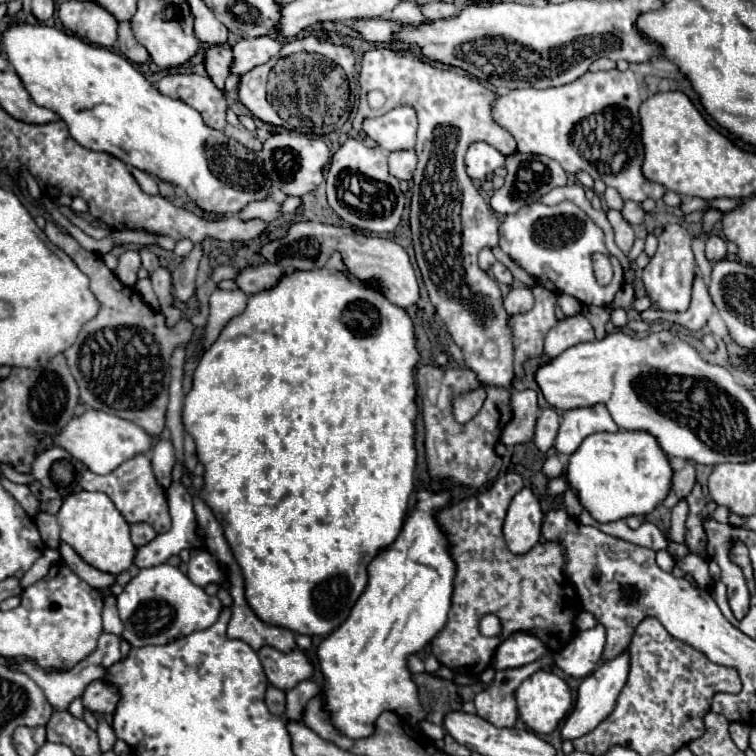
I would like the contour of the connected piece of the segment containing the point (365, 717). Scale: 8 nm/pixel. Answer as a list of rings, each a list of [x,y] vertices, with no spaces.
[[[419,484],[415,490],[415,506],[409,510],[403,528],[395,542],[385,546],[367,566],[369,582],[365,592],[359,596],[351,608],[347,620],[333,630],[317,648],[319,670],[323,674],[323,708],[329,712],[331,724],[347,738],[369,738],[375,734],[375,722],[383,712],[395,712],[399,716],[409,716],[409,724],[419,728],[421,720],[427,720],[417,694],[417,686],[407,668],[409,656],[421,652],[445,626],[451,608],[455,562],[449,552],[449,540],[441,526],[437,524],[437,512],[451,504],[451,492],[433,492]]]

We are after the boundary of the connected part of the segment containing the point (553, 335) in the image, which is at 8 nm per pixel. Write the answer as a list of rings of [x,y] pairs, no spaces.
[[[575,314],[575,316],[559,320],[547,332],[545,354],[549,358],[555,358],[569,346],[575,346],[579,342],[593,342],[593,340],[595,340],[595,334],[593,334],[593,326],[589,324],[589,320],[583,314]]]

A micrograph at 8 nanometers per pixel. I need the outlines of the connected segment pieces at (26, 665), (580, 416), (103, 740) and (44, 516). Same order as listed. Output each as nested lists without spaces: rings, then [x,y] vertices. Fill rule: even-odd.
[[[103,632],[103,634],[99,636],[99,644],[97,644],[95,652],[93,652],[91,656],[87,656],[85,660],[81,660],[79,664],[75,664],[73,668],[69,668],[69,670],[51,670],[51,672],[47,672],[47,670],[39,668],[35,662],[29,662],[29,660],[23,660],[21,664],[13,664],[11,668],[13,668],[13,670],[19,670],[19,672],[25,672],[27,676],[31,676],[31,678],[41,686],[41,690],[45,692],[47,702],[49,702],[55,710],[67,710],[69,704],[83,694],[85,686],[87,686],[89,682],[93,682],[93,680],[103,678],[103,676],[105,676],[105,670],[107,670],[113,662],[117,662],[119,658],[121,658],[119,636]]]
[[[603,404],[583,406],[563,412],[561,426],[555,438],[555,450],[561,454],[573,454],[577,446],[595,432],[617,432],[609,410]]]
[[[99,720],[97,736],[99,736],[99,744],[101,744],[101,750],[103,750],[103,752],[113,750],[113,746],[115,746],[115,740],[117,740],[117,738],[115,738],[115,734],[113,734],[113,728],[111,728],[107,722]]]
[[[39,512],[35,516],[35,524],[41,532],[41,538],[43,538],[45,546],[57,550],[59,548],[59,524],[57,524],[55,516],[47,514],[47,512]]]

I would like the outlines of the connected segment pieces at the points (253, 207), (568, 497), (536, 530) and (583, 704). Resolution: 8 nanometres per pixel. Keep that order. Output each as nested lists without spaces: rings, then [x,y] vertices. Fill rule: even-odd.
[[[261,200],[261,202],[251,202],[249,206],[245,206],[239,214],[239,218],[261,218],[265,222],[277,220],[283,216],[281,204],[273,202],[273,200]]]
[[[571,489],[564,493],[564,506],[571,518],[578,518],[584,510],[576,493]]]
[[[529,488],[517,492],[509,504],[505,522],[503,522],[503,536],[507,548],[513,554],[529,552],[541,536],[541,520],[543,512]]]
[[[623,652],[623,654],[615,656],[613,660],[607,660],[607,662],[599,664],[593,670],[593,674],[589,674],[581,682],[579,692],[577,692],[575,708],[569,714],[569,718],[565,720],[565,726],[561,728],[563,740],[573,740],[573,738],[579,738],[579,736],[591,732],[599,722],[603,722],[613,712],[613,708],[617,704],[617,698],[619,698],[619,692],[627,682],[627,674],[629,674],[629,652]]]

